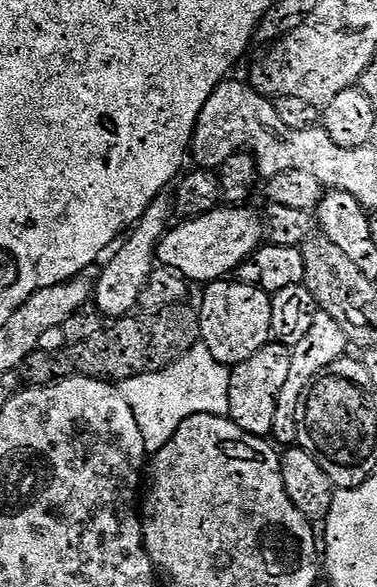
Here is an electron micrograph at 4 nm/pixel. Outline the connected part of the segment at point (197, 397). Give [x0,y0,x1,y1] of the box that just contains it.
[125,343,230,455]

